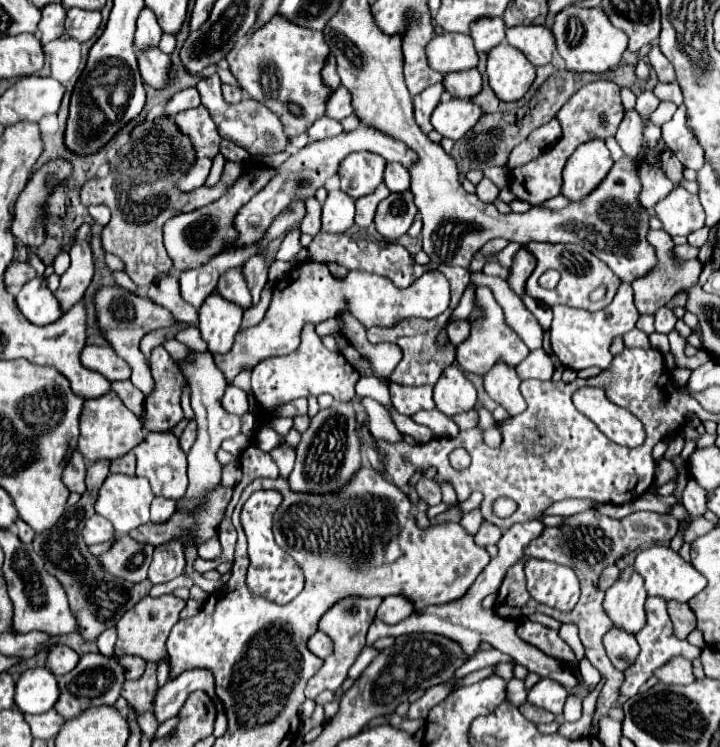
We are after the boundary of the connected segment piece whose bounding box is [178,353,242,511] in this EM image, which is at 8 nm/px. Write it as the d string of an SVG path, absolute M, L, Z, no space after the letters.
M192 353L188 355L188 359L182 363L182 373L192 389L192 409L194 409L194 419L198 423L198 439L194 443L194 447L188 453L188 477L190 477L190 485L186 495L178 501L178 509L180 511L190 511L196 505L204 503L204 495L208 491L212 491L222 477L222 465L216 459L216 451L220 449L220 443L228 437L236 437L240 435L240 427L242 427L242 419L234 417L230 413L226 413L220 405L220 399L224 395L224 389L228 387L226 377L220 373L220 369L216 367L214 359L210 353Z

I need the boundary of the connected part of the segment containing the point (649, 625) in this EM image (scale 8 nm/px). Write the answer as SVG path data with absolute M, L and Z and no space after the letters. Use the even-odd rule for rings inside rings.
M648 597L646 599L646 625L644 629L640 629L636 633L636 639L638 639L638 645L640 645L640 655L638 659L634 661L634 665L630 665L630 669L624 671L624 683L620 687L620 695L624 697L634 697L640 687L648 681L648 677L664 663L668 663L672 657L676 655L682 655L686 659L696 659L700 657L700 649L690 645L688 641L682 641L674 635L672 631L672 621L666 613L666 601L660 601L660 597Z

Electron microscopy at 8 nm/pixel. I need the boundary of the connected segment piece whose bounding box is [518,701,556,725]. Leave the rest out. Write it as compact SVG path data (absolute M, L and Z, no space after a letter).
M528 701L522 703L522 705L518 707L518 711L520 711L528 721L532 721L532 723L536 723L536 725L540 725L540 723L552 723L552 721L556 719L552 713L544 713L544 709L540 709L540 707L536 707L536 705L530 705Z

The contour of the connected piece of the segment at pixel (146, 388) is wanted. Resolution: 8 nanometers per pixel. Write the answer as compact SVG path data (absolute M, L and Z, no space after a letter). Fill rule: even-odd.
M102 287L96 295L96 313L98 313L98 323L104 337L110 341L112 349L132 367L132 377L130 377L132 385L140 389L144 397L148 397L153 391L154 380L144 357L140 357L140 349L138 349L140 337L144 337L144 333L154 329L174 327L176 321L172 321L170 313L166 309L160 309L160 305L148 301L146 297L138 297L122 287Z

